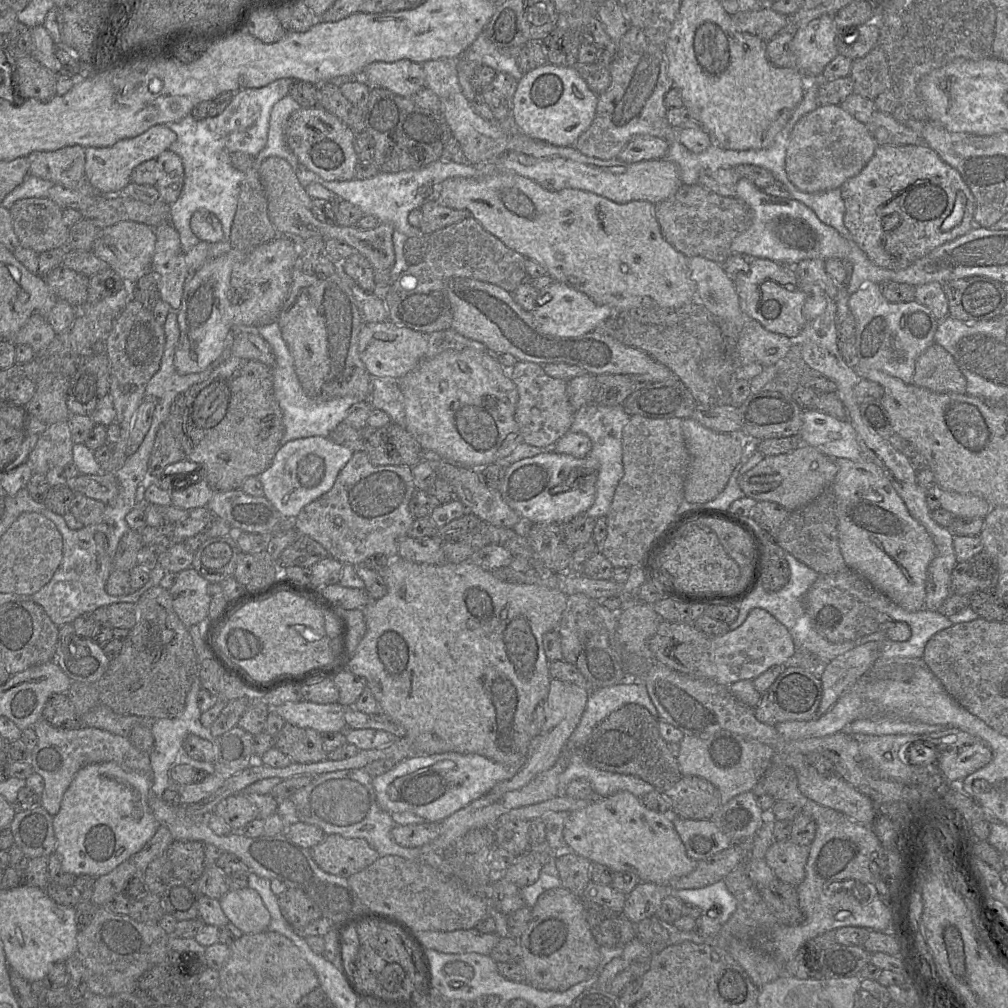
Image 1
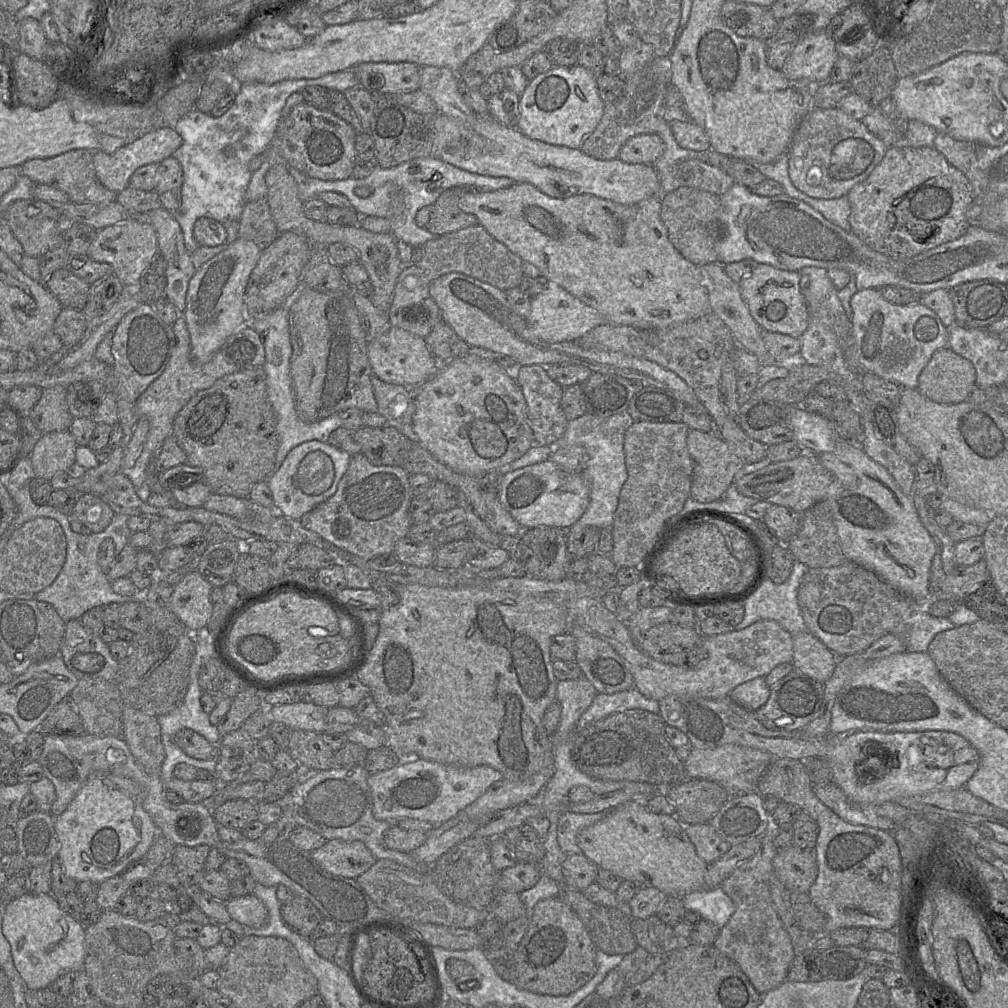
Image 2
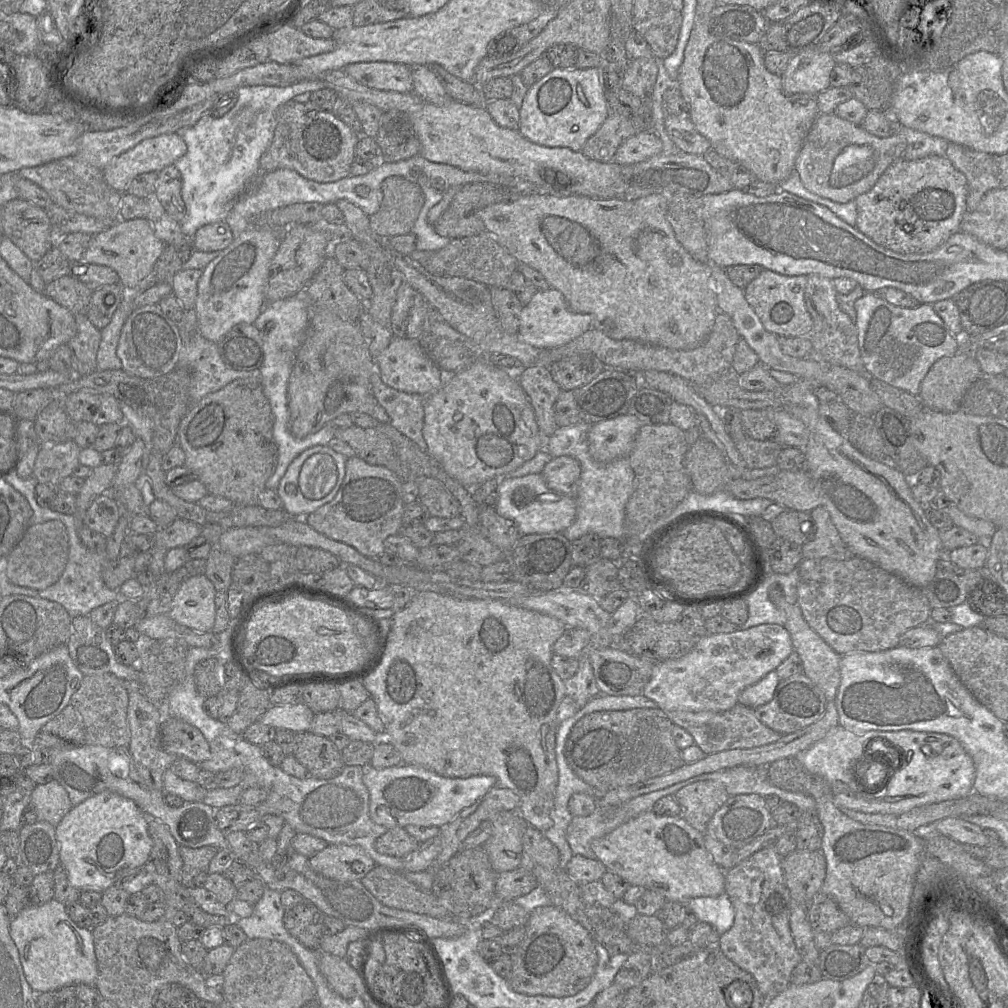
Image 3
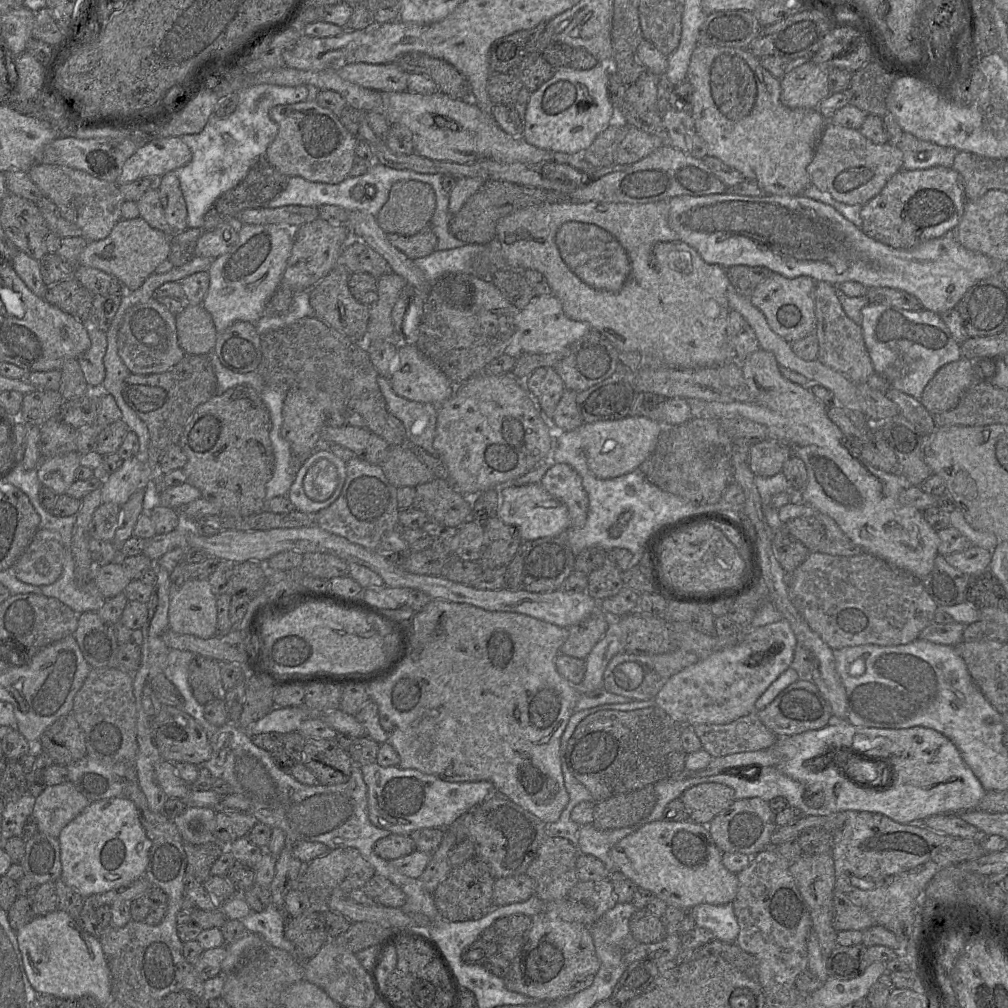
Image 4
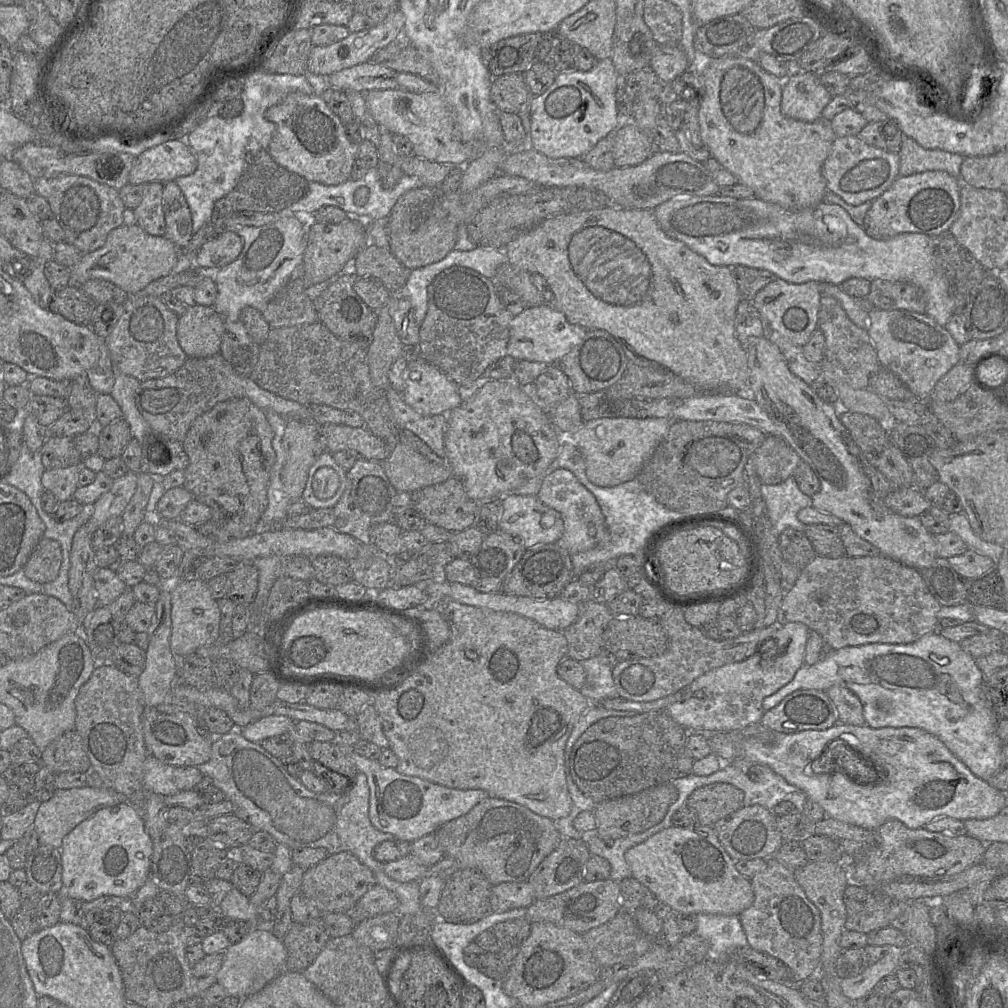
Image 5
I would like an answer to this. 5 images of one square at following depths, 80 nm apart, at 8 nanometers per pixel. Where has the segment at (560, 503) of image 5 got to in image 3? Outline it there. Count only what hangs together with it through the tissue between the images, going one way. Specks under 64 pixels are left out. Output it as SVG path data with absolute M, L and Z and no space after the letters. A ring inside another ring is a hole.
M554 457L545 465L541 474L550 489L576 498L581 466L575 458Z

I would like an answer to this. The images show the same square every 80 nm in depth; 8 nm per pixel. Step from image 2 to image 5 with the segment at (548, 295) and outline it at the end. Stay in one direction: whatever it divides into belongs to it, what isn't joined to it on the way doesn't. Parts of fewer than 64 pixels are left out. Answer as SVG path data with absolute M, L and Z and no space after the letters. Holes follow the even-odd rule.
M552 303L527 306L510 324L507 355L516 361L527 360L556 365L587 333L586 328L570 323Z

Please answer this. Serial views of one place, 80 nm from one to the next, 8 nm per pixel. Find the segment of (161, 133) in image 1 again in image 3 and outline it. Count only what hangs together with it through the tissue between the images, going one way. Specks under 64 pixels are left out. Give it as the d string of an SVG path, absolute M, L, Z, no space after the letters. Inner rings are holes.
M177 133L147 138L114 158L103 170L106 183L125 194L129 183L139 174L159 172L187 152L187 145Z

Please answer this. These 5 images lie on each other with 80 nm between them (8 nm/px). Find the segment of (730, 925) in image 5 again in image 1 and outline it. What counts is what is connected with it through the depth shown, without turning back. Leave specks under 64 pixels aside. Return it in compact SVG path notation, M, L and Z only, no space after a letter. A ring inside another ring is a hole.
M724 880L698 889L681 889L673 892L683 903L698 906L703 913L717 913L717 918L724 925L737 907L735 897L729 892Z

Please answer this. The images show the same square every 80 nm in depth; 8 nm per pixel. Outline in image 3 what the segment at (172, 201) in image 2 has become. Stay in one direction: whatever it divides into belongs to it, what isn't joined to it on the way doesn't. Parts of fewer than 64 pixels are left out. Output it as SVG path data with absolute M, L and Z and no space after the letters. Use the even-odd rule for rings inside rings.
M174 164L158 172L155 194L166 212L180 223L185 215L185 203L181 196L182 178Z

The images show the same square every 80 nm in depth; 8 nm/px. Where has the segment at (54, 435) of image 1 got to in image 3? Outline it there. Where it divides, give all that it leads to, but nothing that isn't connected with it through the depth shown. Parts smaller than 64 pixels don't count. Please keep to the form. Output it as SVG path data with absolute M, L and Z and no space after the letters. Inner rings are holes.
M74 440L41 444L34 464L33 477L38 483L56 488L62 479L72 476L73 470L80 465L80 451L81 448Z

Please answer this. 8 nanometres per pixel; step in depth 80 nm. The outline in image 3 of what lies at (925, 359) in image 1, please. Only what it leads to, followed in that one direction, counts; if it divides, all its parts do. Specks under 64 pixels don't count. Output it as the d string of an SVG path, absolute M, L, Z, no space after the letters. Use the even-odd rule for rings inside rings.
M958 351L953 356L938 359L923 378L918 398L925 408L939 412L955 412L960 409L962 398L968 388L982 375L972 353Z

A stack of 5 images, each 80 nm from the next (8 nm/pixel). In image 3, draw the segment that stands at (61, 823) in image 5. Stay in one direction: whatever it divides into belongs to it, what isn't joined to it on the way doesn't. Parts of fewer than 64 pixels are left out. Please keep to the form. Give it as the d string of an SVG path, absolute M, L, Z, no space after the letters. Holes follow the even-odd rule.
M56 779L37 784L31 792L31 803L36 809L37 819L54 827L74 807L66 789Z

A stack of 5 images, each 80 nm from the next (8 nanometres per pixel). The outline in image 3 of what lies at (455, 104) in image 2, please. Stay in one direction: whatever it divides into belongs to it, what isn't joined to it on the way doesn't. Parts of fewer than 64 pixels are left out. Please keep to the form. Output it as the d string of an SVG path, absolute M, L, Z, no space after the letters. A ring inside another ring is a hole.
M416 66L412 69L413 93L423 101L444 105L451 100L440 78L432 69L428 66Z

